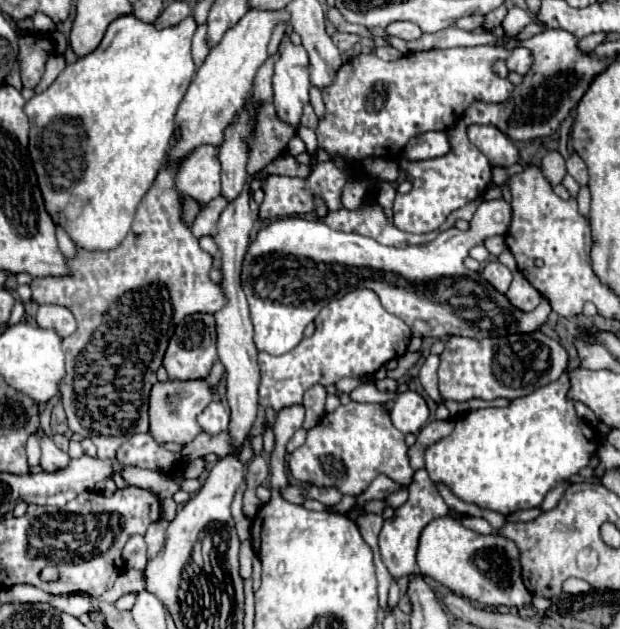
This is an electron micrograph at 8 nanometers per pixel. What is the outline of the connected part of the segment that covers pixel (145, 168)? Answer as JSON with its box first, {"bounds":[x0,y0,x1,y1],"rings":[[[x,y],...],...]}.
{"bounds":[25,16,197,250],"rings":[[[121,16],[107,28],[97,50],[67,64],[45,92],[27,100],[25,114],[31,120],[29,154],[43,192],[45,208],[53,222],[59,224],[79,248],[113,250],[127,236],[135,210],[153,186],[165,160],[173,136],[177,106],[195,76],[195,64],[191,58],[191,38],[195,30],[197,24],[193,16],[163,30],[139,22],[135,16]]]}

